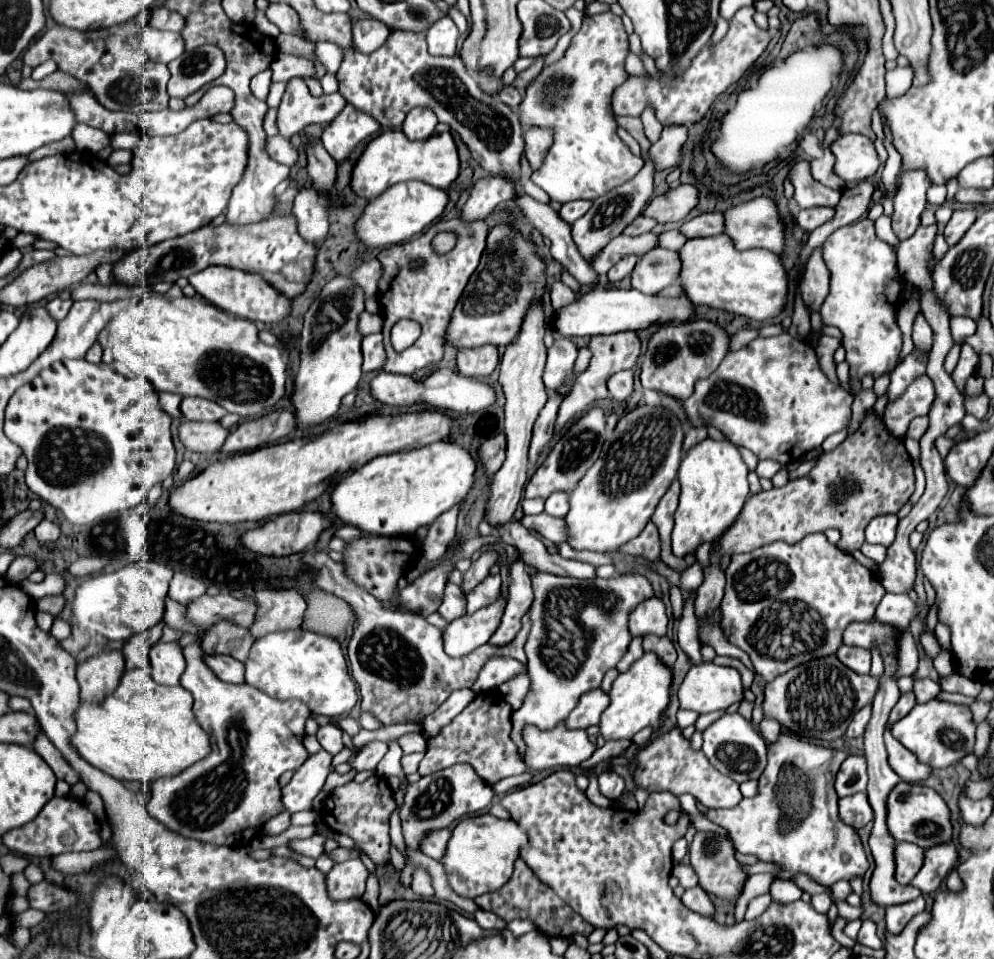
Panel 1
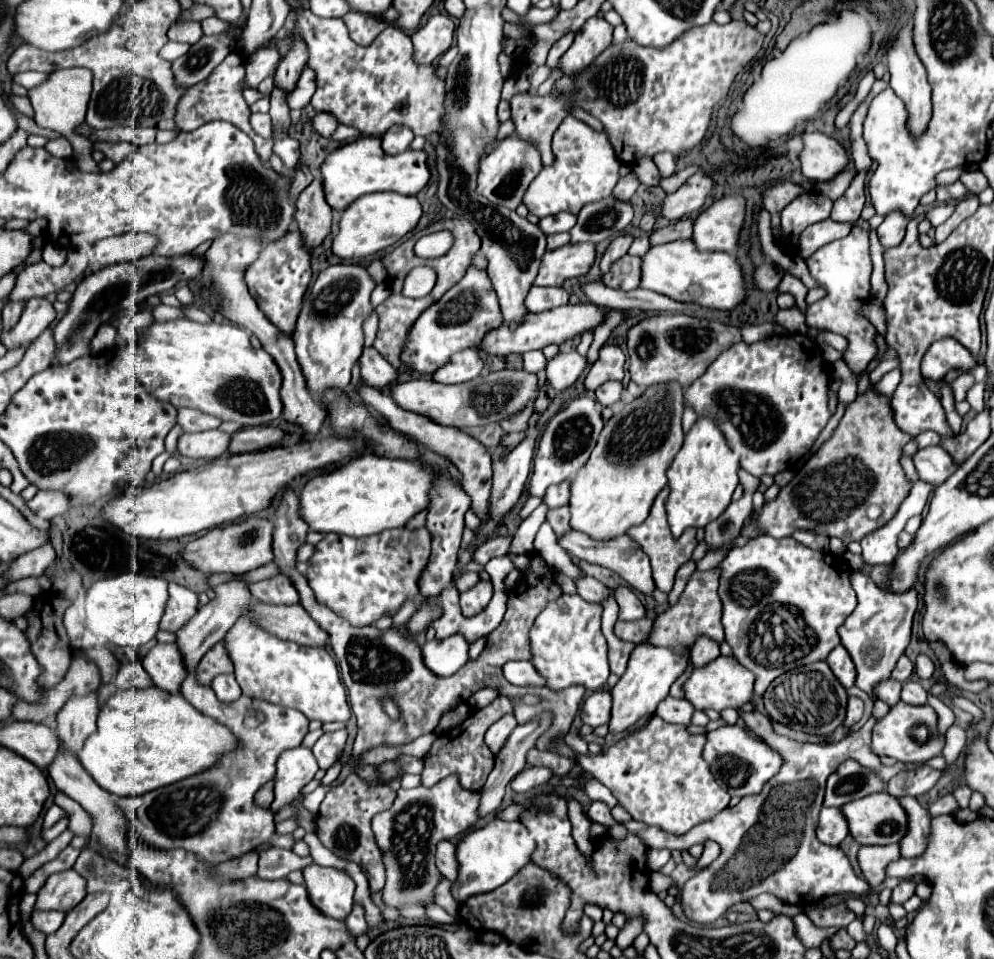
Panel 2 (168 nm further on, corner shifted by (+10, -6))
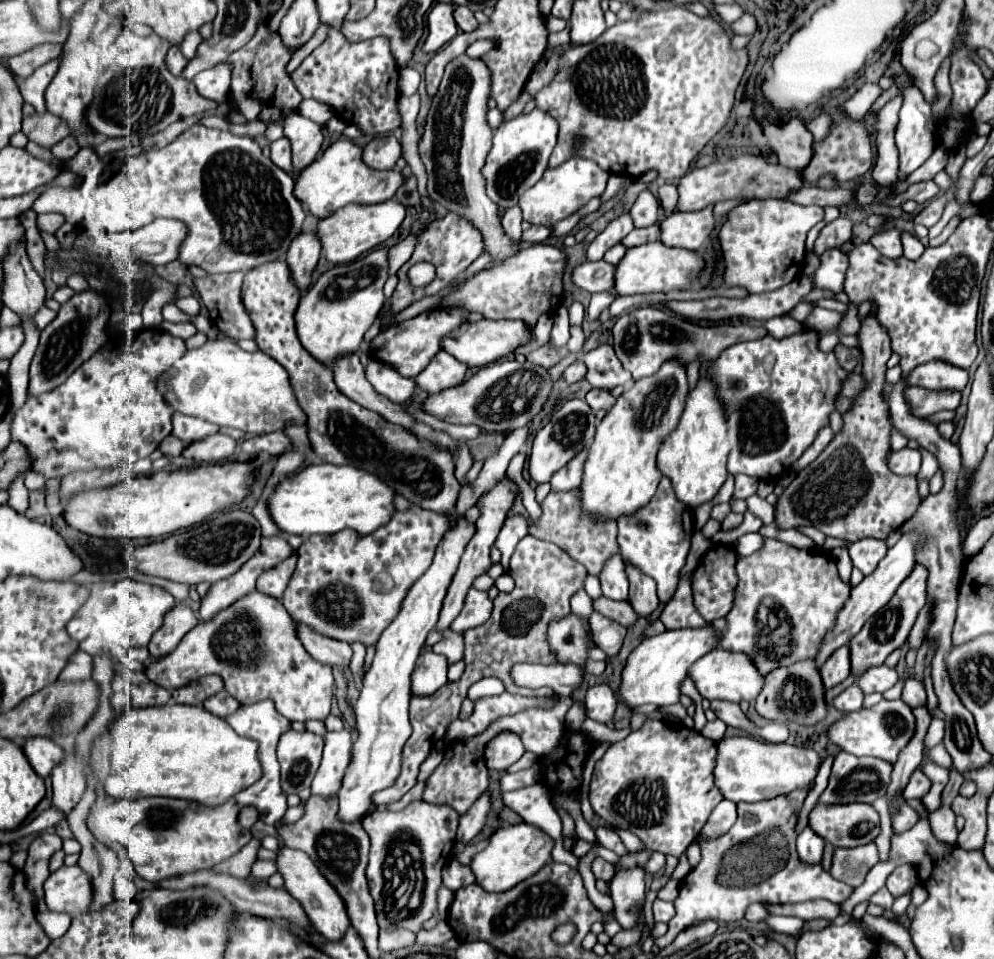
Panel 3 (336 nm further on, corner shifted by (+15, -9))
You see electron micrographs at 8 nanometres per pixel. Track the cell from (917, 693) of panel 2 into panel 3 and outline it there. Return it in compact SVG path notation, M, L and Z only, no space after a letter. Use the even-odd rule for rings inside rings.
M909 678L909 680L905 682L901 700L903 700L905 704L909 704L911 708L915 708L915 706L925 706L925 704L927 704L927 694L925 694L923 682L919 682L919 680L915 680L915 678Z

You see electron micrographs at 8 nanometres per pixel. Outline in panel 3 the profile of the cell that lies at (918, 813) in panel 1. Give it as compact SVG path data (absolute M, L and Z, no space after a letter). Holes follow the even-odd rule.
M817 804L809 814L809 828L825 842L841 848L869 844L879 834L879 814L869 804L825 806Z

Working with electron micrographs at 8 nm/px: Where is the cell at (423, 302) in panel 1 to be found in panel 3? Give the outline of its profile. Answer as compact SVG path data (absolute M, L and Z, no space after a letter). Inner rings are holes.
M447 212L443 218L433 220L433 222L429 224L429 228L419 236L413 256L411 256L411 258L399 268L399 272L397 272L399 284L397 284L393 296L391 296L391 302L393 302L393 304L391 304L391 312L383 318L383 328L389 324L389 318L391 318L393 314L401 312L403 308L407 308L409 304L413 304L415 300L421 300L421 298L425 298L425 296L433 296L433 294L437 294L441 288L449 286L449 282L453 282L457 276L461 276L461 274L467 270L467 266L469 266L471 262L475 262L475 260L481 256L483 246L485 246L485 244L481 242L481 234L477 234L477 228L475 228L475 226L469 226L469 222L465 222L465 218L461 218L459 214ZM417 262L431 262L431 264L435 266L435 280L429 282L427 286L421 286L421 288L411 286L409 276L407 276L409 268L411 268L413 264L417 264Z

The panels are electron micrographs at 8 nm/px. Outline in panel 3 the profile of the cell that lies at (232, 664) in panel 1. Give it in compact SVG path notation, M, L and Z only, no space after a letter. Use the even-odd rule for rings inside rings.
M221 690L221 692L217 692L213 698L207 698L203 706L205 706L211 714L215 714L215 716L219 716L219 718L227 718L229 714L235 714L241 704L239 704L233 696L229 696L225 690Z

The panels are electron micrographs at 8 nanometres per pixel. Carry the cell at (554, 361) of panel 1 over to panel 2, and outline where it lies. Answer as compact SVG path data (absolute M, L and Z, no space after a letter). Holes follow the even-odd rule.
M576 351L558 353L546 363L546 381L554 391L564 391L576 383L576 379L586 369L586 357L580 357Z

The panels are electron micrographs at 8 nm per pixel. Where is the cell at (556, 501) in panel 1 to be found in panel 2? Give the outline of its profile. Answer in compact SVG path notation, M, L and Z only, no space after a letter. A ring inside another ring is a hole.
M560 483L560 485L548 487L548 491L544 495L544 503L548 505L548 509L558 509L562 505L568 505L568 497L570 497L568 483Z

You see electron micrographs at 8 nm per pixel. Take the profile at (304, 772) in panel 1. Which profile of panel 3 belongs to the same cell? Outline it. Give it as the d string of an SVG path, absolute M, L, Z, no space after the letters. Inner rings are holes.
M289 730L281 736L277 756L281 764L281 788L285 794L299 794L311 786L323 752L323 736Z

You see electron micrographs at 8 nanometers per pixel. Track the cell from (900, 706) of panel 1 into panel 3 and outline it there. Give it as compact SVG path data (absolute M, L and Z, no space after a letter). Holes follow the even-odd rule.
M881 664L881 666L873 666L873 668L865 670L865 674L861 674L857 684L863 690L863 694L871 694L871 692L881 692L883 694L885 690L895 686L897 678L899 676L897 676L895 668L889 668L885 664Z

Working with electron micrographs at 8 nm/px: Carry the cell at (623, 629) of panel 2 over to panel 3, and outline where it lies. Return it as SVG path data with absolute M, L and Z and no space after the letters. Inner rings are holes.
M593 612L589 618L591 630L593 630L593 640L595 644L607 654L607 656L615 656L623 644L625 638L625 628L609 618L605 618L599 612Z

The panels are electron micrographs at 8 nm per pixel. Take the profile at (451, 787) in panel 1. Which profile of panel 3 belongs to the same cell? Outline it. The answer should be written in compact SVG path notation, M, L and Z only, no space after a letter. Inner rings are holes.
M413 802L403 812L375 810L363 820L363 828L371 838L367 882L375 900L375 914L379 928L409 928L413 934L435 914L437 890L441 882L441 870L447 866L455 832L459 826L459 814L449 806L435 806L427 802Z

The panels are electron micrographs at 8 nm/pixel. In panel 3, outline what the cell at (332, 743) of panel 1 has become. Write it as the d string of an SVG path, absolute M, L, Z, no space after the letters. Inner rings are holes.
M327 732L325 734L325 750L321 766L313 778L311 794L317 794L325 800L333 798L341 788L341 778L345 768L351 762L351 732Z

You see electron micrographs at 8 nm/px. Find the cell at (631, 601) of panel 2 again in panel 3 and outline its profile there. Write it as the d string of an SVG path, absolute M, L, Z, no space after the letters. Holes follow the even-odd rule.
M613 554L605 562L605 566L599 574L599 580L601 580L603 596L607 596L611 600L627 600L629 580L627 580L627 574L625 574L625 564L623 564L621 554Z

